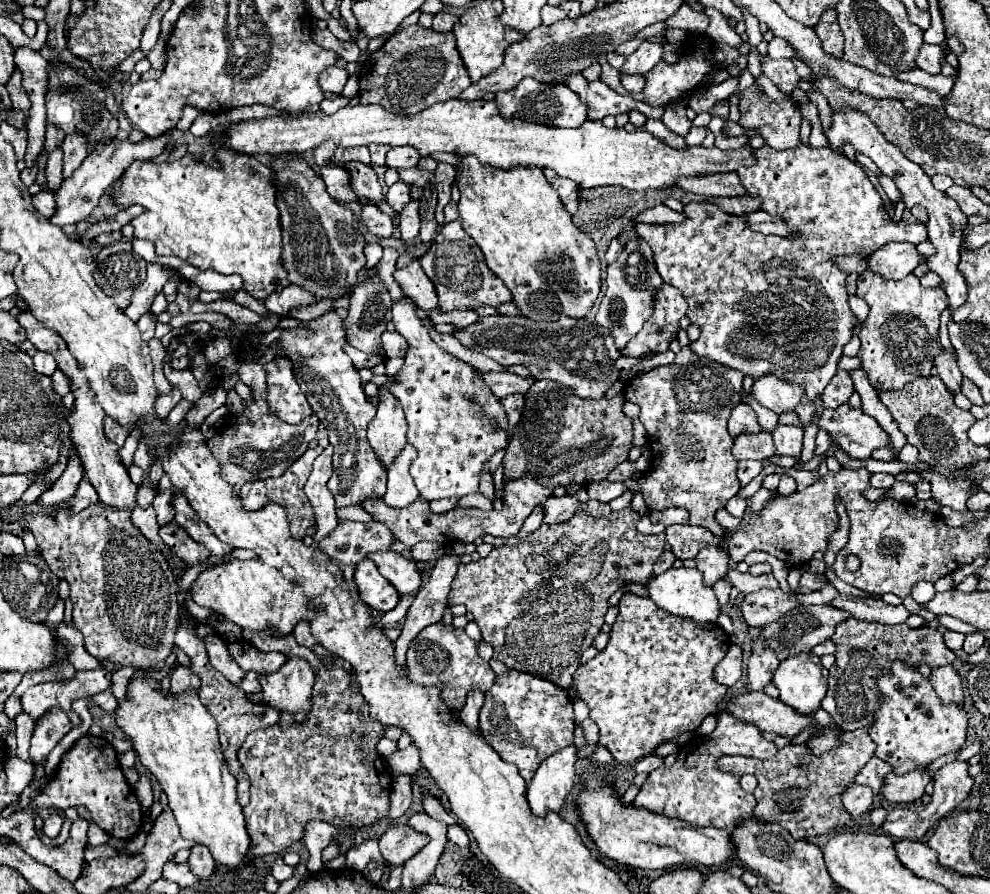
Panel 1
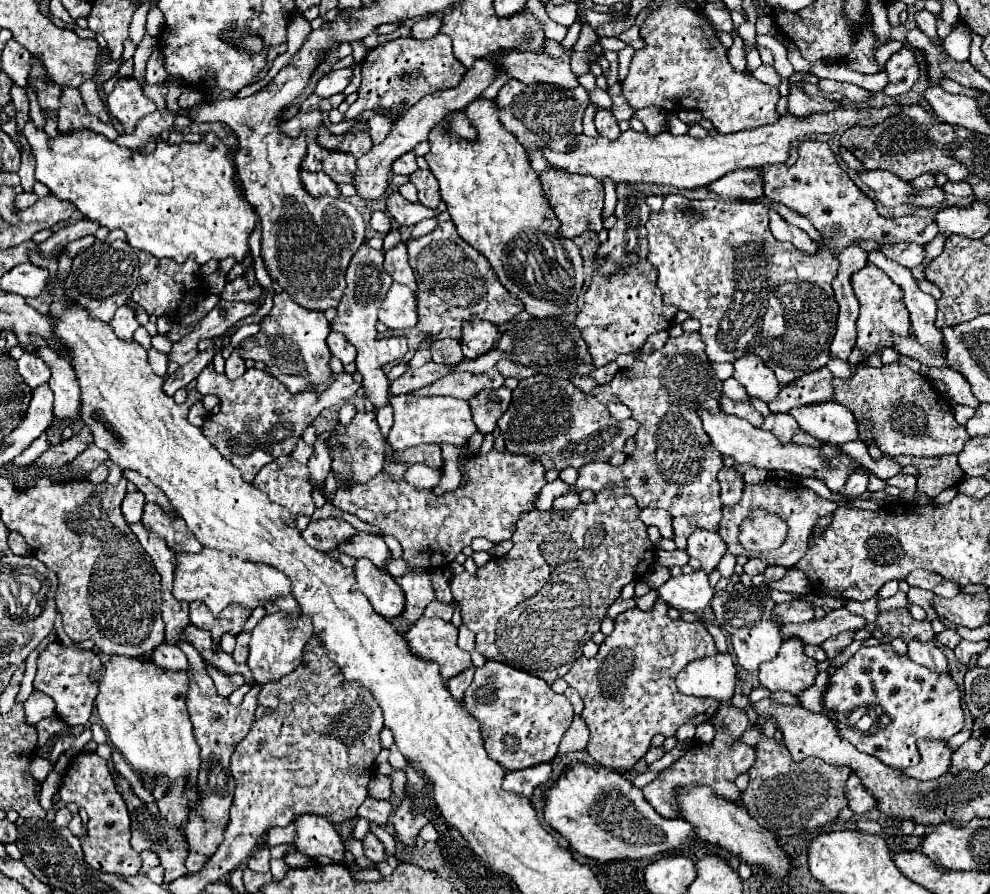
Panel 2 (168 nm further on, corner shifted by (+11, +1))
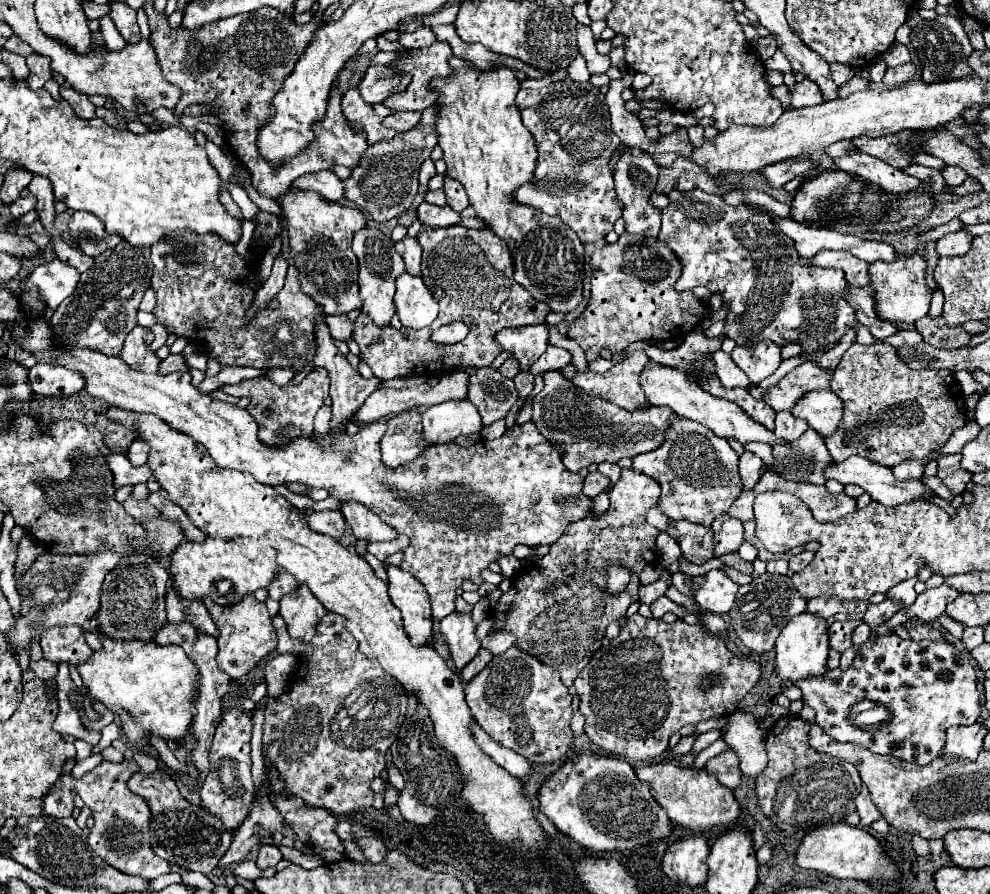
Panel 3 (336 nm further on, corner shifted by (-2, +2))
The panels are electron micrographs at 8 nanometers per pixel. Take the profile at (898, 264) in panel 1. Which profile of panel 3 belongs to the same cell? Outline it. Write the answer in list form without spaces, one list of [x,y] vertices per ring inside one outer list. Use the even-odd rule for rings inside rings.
[[[960,230],[954,234],[946,234],[938,240],[936,250],[940,256],[964,256],[972,246],[972,234]]]

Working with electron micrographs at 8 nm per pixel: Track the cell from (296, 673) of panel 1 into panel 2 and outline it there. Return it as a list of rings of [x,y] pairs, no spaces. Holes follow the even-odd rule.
[[[273,613],[265,615],[253,629],[251,633],[251,643],[249,643],[249,659],[247,665],[253,675],[253,683],[265,685],[271,681],[279,681],[281,677],[289,675],[295,671],[301,663],[303,657],[303,647],[311,637],[311,621],[299,617],[295,625],[289,625],[285,621],[283,613]]]

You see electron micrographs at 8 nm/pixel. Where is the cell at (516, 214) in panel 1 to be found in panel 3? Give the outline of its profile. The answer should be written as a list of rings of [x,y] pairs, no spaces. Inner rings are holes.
[[[472,64],[466,68],[452,70],[448,78],[438,78],[436,82],[432,82],[432,90],[440,94],[440,100],[436,100],[438,108],[436,132],[438,132],[438,146],[444,150],[444,162],[448,166],[446,174],[464,184],[466,194],[470,198],[470,206],[478,212],[480,218],[488,222],[494,234],[498,234],[502,240],[508,242],[514,262],[514,280],[522,284],[536,300],[546,302],[552,308],[552,312],[564,312],[564,314],[572,312],[582,302],[584,246],[560,218],[542,214],[536,208],[528,208],[512,200],[512,192],[518,186],[532,182],[538,158],[534,138],[522,124],[518,106],[514,102],[520,90],[516,70],[508,66],[482,70]]]

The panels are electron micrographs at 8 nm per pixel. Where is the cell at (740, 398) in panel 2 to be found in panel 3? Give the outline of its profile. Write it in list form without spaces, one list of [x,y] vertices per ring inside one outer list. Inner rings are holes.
[[[722,350],[714,352],[714,362],[716,362],[716,376],[720,378],[722,386],[726,388],[746,388],[750,386],[746,374],[736,366],[736,362],[732,362],[730,354],[724,354]]]

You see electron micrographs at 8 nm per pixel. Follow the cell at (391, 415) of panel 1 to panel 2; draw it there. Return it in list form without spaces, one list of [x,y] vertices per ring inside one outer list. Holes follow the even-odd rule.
[[[363,243],[357,253],[351,259],[351,265],[345,275],[347,289],[345,295],[337,307],[337,317],[331,323],[331,329],[337,333],[343,333],[347,341],[357,349],[357,371],[363,375],[363,389],[369,401],[373,403],[373,413],[377,409],[385,407],[389,403],[389,383],[385,373],[381,371],[381,365],[395,361],[407,353],[407,341],[403,337],[389,337],[389,339],[377,339],[377,309],[381,307],[393,279],[391,275],[383,269],[383,253],[377,249],[371,249],[367,243]]]

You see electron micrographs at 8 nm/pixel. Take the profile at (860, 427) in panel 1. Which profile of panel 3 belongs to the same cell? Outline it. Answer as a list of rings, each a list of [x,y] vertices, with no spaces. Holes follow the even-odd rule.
[[[814,390],[804,394],[804,398],[800,398],[792,410],[792,416],[806,420],[810,428],[814,428],[824,438],[836,430],[842,414],[844,402],[832,394],[832,390]]]

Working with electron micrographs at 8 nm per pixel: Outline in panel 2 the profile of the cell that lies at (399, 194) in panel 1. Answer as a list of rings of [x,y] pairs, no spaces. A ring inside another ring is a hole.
[[[393,191],[393,193],[387,195],[385,205],[387,205],[387,215],[391,215],[391,219],[395,219],[399,225],[415,225],[421,219],[431,219],[437,213],[447,210],[444,201],[441,201],[437,211],[431,211],[431,209],[427,209],[421,203],[411,203],[411,201],[403,199],[397,191]]]

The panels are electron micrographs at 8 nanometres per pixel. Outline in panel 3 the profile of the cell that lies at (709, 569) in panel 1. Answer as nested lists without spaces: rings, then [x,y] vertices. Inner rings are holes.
[[[724,514],[712,522],[714,530],[714,548],[716,556],[736,552],[740,544],[744,542],[744,528],[738,518],[732,518],[730,514]]]

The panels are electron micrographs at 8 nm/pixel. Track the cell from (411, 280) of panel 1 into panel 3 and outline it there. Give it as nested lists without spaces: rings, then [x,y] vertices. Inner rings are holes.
[[[406,236],[404,240],[396,242],[396,244],[394,244],[394,248],[396,248],[396,250],[398,250],[398,254],[404,258],[404,262],[406,262],[406,270],[408,270],[410,274],[414,274],[414,276],[420,276],[422,248],[420,244],[418,244],[418,240],[416,240],[416,238]]]

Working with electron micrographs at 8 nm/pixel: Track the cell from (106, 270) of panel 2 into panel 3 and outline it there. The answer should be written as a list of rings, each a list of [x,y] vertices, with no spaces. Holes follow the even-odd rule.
[[[120,242],[116,248],[96,256],[92,270],[80,276],[76,292],[48,318],[54,346],[70,350],[90,348],[106,356],[118,356],[124,338],[134,326],[138,326],[136,312],[144,290],[150,286],[153,267],[150,248],[136,248],[128,242]]]

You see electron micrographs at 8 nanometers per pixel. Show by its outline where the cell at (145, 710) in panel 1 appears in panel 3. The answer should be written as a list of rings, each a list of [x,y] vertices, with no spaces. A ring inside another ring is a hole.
[[[100,632],[98,638],[102,648],[94,650],[92,658],[78,666],[78,672],[90,696],[100,700],[120,718],[126,740],[142,750],[142,746],[148,744],[148,734],[168,742],[182,738],[194,718],[192,702],[198,688],[198,670],[184,654],[182,646],[158,646],[156,642],[140,640],[120,642],[120,638],[104,638]]]

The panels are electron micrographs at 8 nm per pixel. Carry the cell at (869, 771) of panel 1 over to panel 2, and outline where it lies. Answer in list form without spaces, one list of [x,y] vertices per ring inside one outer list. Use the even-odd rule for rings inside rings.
[[[851,773],[847,783],[845,783],[845,795],[849,799],[849,807],[853,809],[853,813],[861,815],[873,807],[877,807],[877,799],[863,787],[859,775]]]

